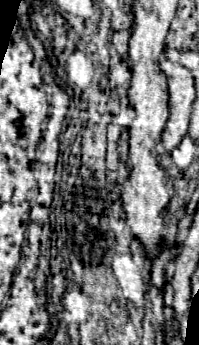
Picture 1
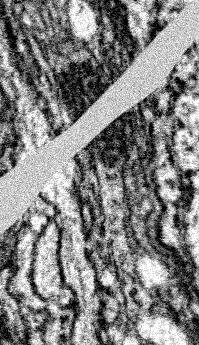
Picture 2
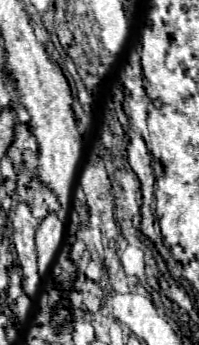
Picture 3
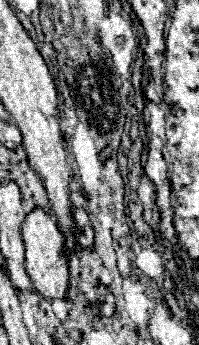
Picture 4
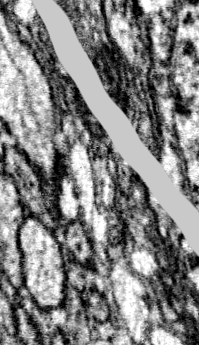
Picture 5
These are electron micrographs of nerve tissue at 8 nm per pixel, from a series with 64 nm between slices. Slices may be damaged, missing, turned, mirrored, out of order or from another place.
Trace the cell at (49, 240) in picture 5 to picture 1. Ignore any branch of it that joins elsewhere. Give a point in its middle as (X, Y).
(181, 90)

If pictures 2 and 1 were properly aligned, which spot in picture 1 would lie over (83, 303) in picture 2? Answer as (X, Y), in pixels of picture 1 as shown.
(150, 56)

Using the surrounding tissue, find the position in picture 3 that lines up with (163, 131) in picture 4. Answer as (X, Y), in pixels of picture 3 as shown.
(147, 125)

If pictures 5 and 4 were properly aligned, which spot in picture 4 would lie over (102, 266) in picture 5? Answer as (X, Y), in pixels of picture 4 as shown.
(109, 262)

